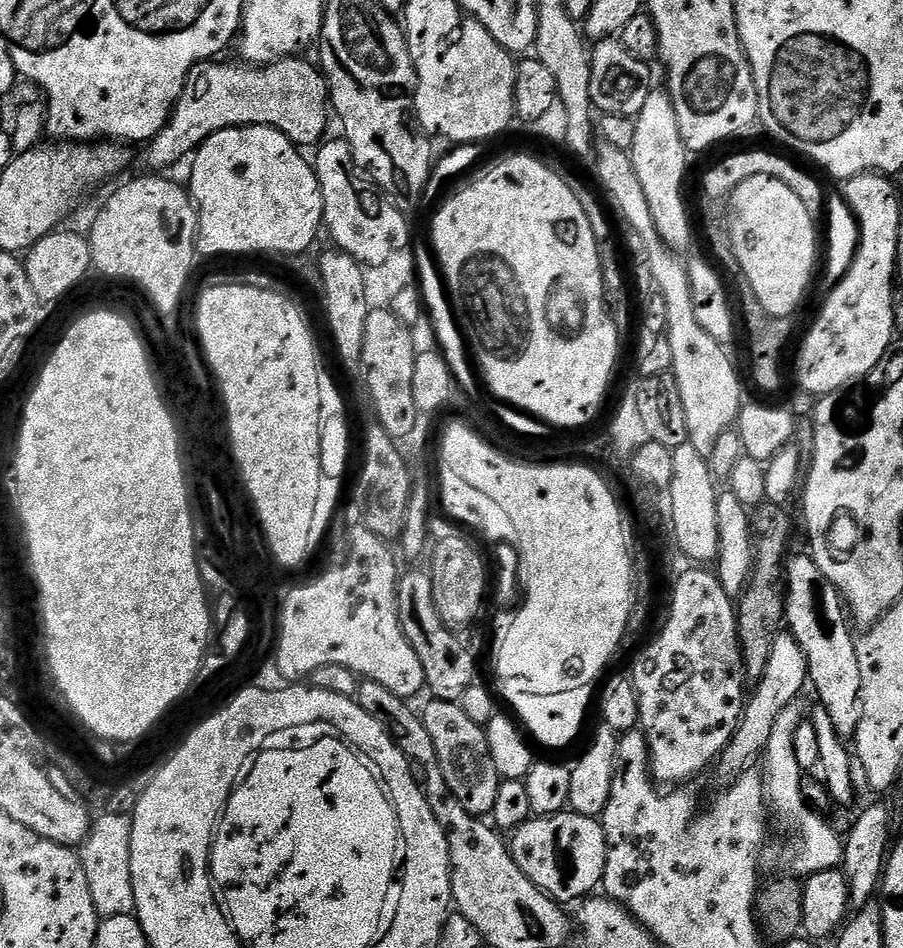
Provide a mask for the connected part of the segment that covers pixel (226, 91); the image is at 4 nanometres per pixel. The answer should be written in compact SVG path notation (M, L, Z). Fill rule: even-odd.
M308 58L279 60L273 64L241 66L205 62L195 64L184 83L182 94L168 125L147 145L149 169L172 168L180 159L191 157L207 136L227 128L266 126L278 130L299 145L319 145L330 120L328 81Z

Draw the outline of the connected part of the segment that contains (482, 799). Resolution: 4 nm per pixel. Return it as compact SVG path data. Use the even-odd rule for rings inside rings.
M435 698L429 701L424 712L422 708L422 719L426 734L430 734L434 741L436 757L442 766L442 778L446 778L446 786L450 786L452 796L466 806L471 816L487 817L494 806L494 798L498 798L498 786L502 779L498 766L494 766L494 758L490 758L488 733L466 715L459 702Z

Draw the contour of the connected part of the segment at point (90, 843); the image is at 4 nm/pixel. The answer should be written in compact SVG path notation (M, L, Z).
M105 811L104 816L96 816L88 839L79 845L80 865L90 886L90 898L94 898L97 917L131 916L134 906L134 882L130 878L130 834L132 817L128 814L114 814Z

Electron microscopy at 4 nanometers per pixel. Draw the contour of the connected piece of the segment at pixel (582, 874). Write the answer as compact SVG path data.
M571 810L555 812L552 816L536 816L520 825L511 836L514 862L518 862L522 874L526 874L530 882L534 882L553 900L580 902L601 887L608 847L604 825L597 817L583 816Z

